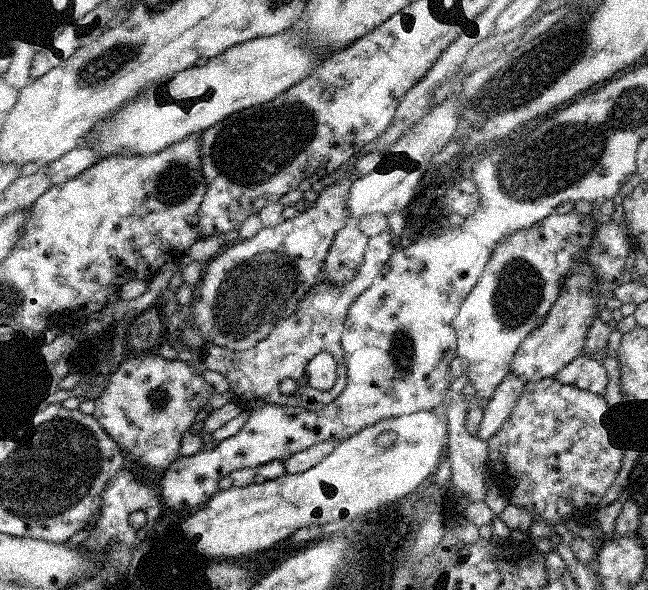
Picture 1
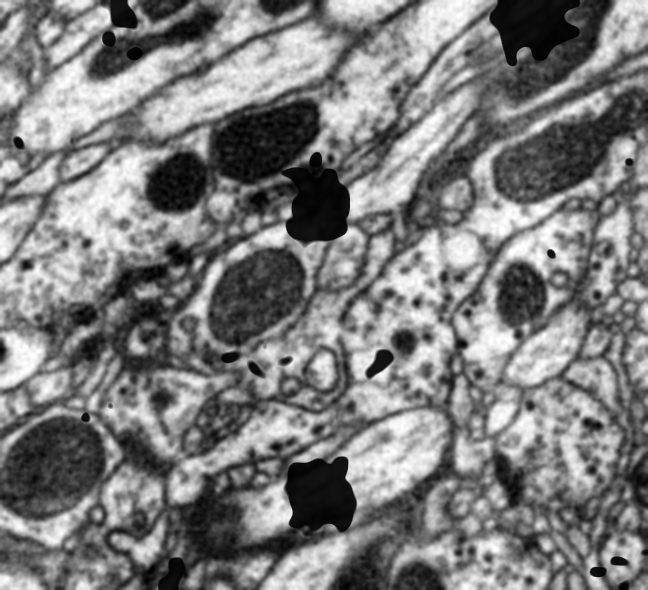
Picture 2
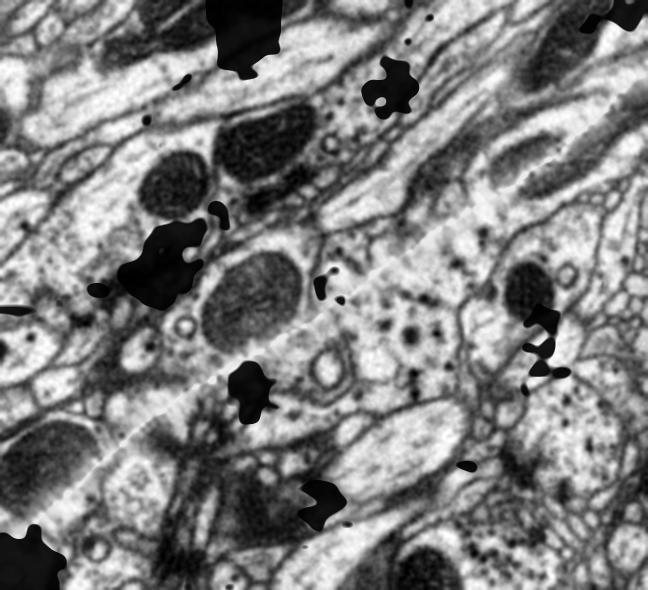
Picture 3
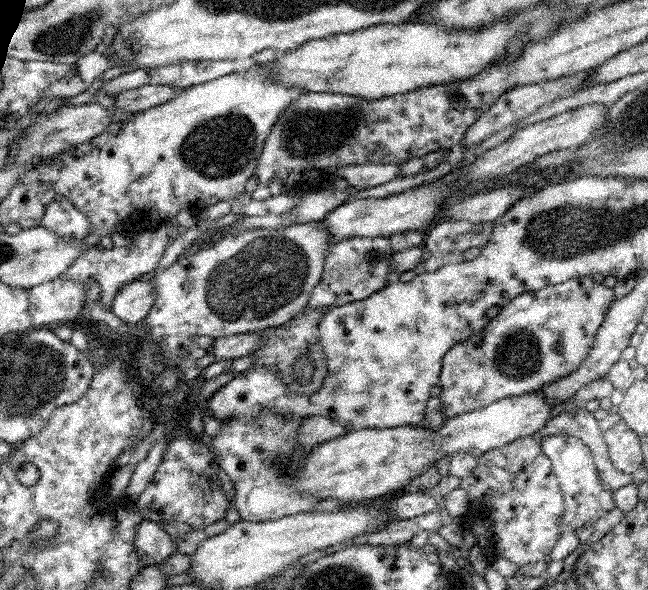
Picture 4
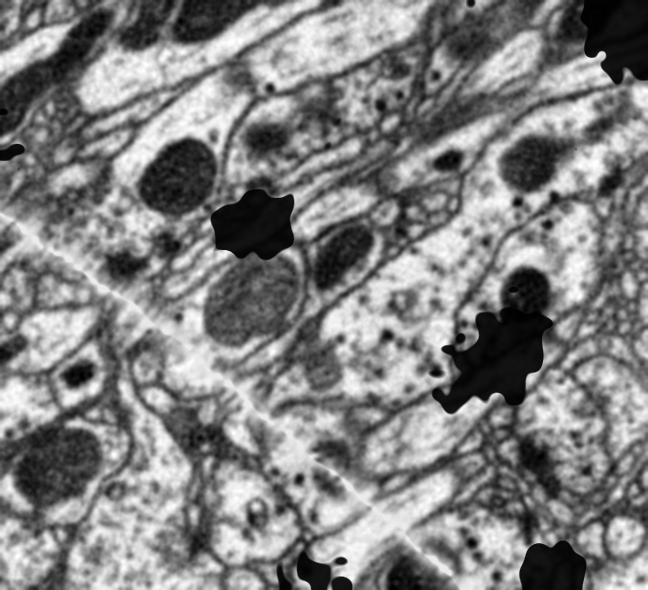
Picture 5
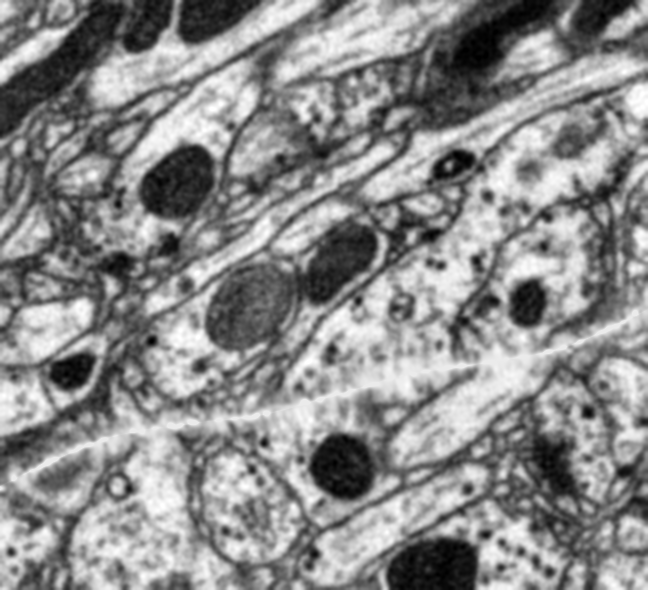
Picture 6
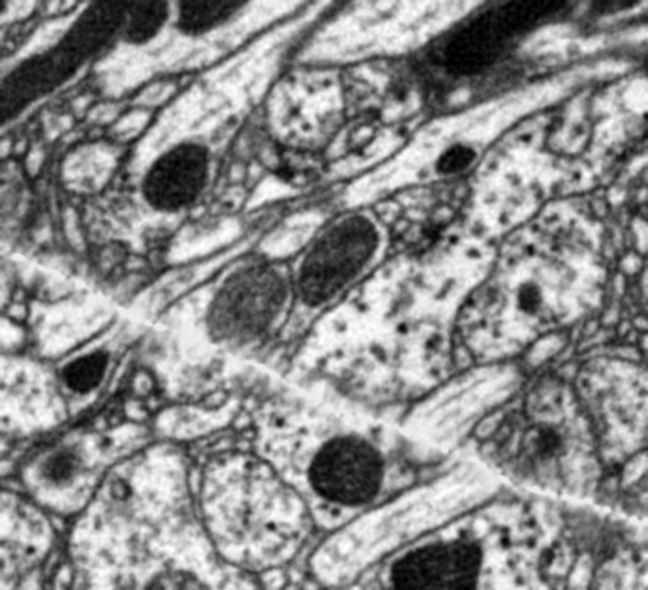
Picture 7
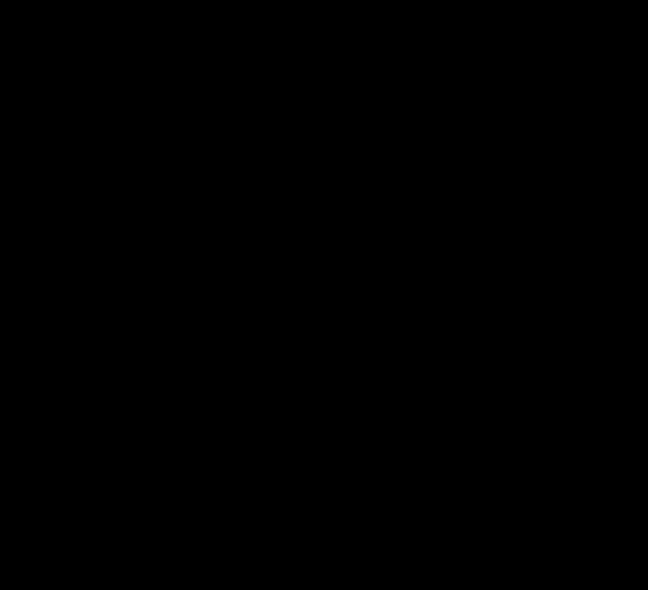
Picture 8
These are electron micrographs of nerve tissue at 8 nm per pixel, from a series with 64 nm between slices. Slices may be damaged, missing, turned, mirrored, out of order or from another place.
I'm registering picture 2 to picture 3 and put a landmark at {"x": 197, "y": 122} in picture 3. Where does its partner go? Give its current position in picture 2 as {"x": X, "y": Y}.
{"x": 202, "y": 119}

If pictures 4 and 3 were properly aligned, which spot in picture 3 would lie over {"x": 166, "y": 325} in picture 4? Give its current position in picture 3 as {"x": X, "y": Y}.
{"x": 177, "y": 374}

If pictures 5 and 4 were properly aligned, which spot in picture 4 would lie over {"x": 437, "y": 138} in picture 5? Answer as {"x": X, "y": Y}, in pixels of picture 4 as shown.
{"x": 480, "y": 182}

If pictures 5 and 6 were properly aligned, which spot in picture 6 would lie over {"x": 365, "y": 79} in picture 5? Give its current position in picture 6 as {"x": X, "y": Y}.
{"x": 364, "y": 85}

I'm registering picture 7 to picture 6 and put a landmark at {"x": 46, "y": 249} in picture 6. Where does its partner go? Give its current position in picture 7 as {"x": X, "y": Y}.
{"x": 43, "y": 247}

